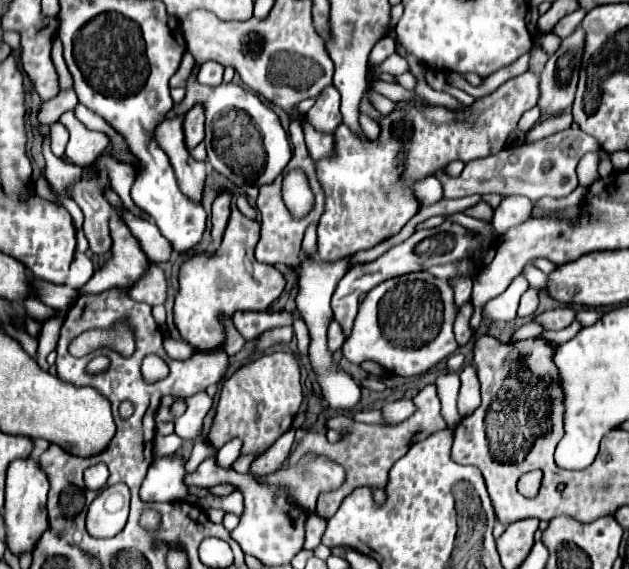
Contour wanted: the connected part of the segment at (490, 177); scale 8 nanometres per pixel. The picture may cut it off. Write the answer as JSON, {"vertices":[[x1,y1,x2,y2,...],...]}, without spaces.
{"vertices":[[568,128,562,132,556,132,548,138,542,138,532,144,522,144,522,146,508,146,500,150,494,156,486,156,480,160,472,160,466,164,464,172,460,176,448,176,446,168,442,168,438,174,434,174,442,188,444,188,444,198,464,198,470,194,502,194,502,196,512,196,520,194,530,198,532,202,552,196,568,196,572,190,578,186,578,176,576,176,576,162,590,150,598,150,600,146,584,134,580,128]]}

